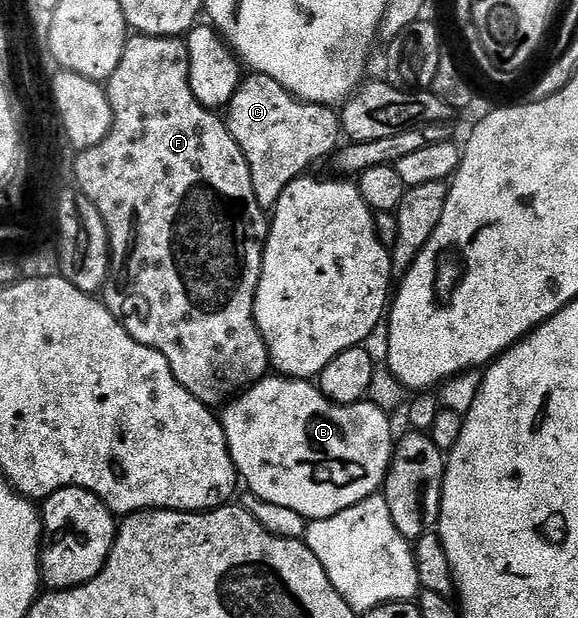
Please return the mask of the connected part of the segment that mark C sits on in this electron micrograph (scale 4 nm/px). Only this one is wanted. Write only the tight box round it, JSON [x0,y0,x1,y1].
[227,74,343,209]

